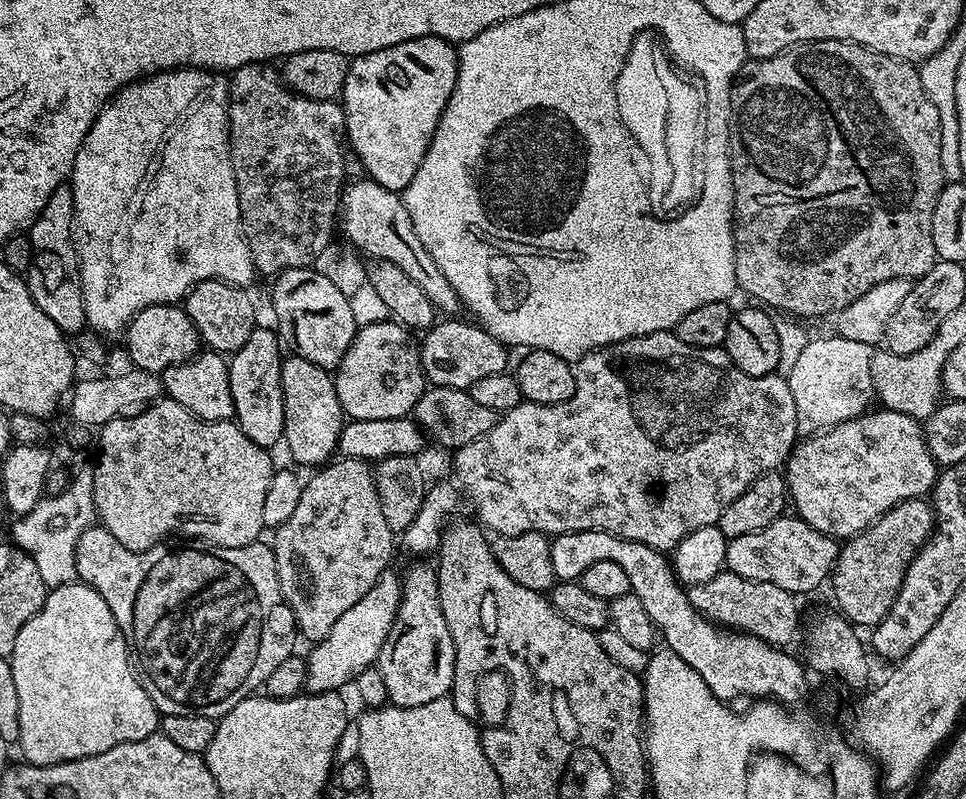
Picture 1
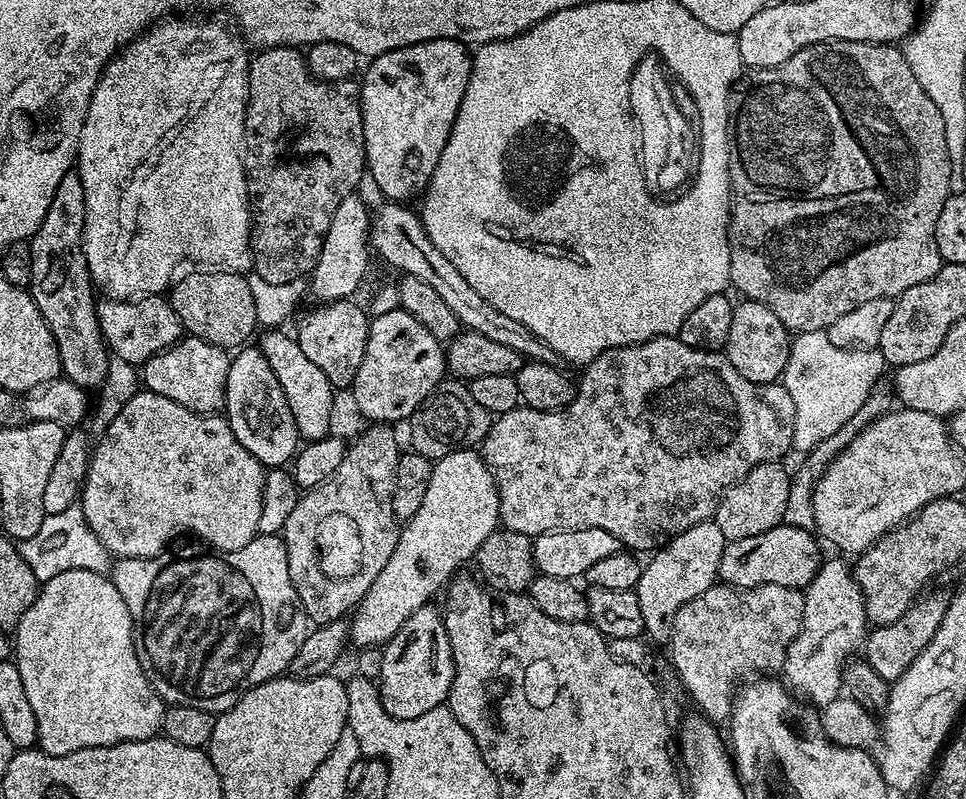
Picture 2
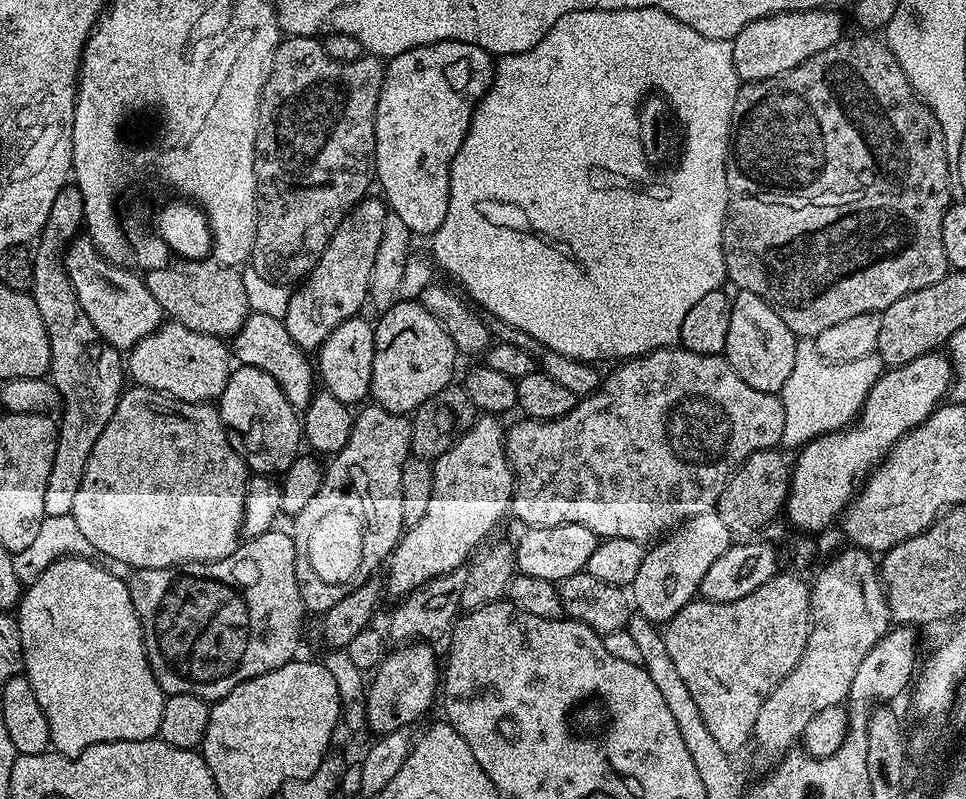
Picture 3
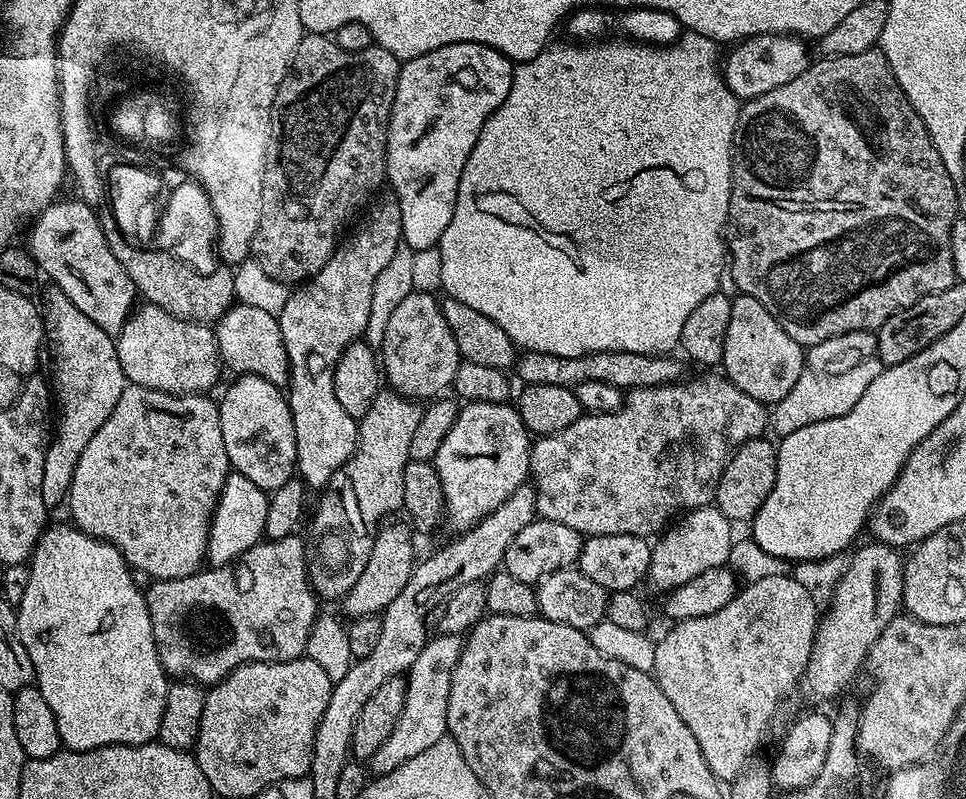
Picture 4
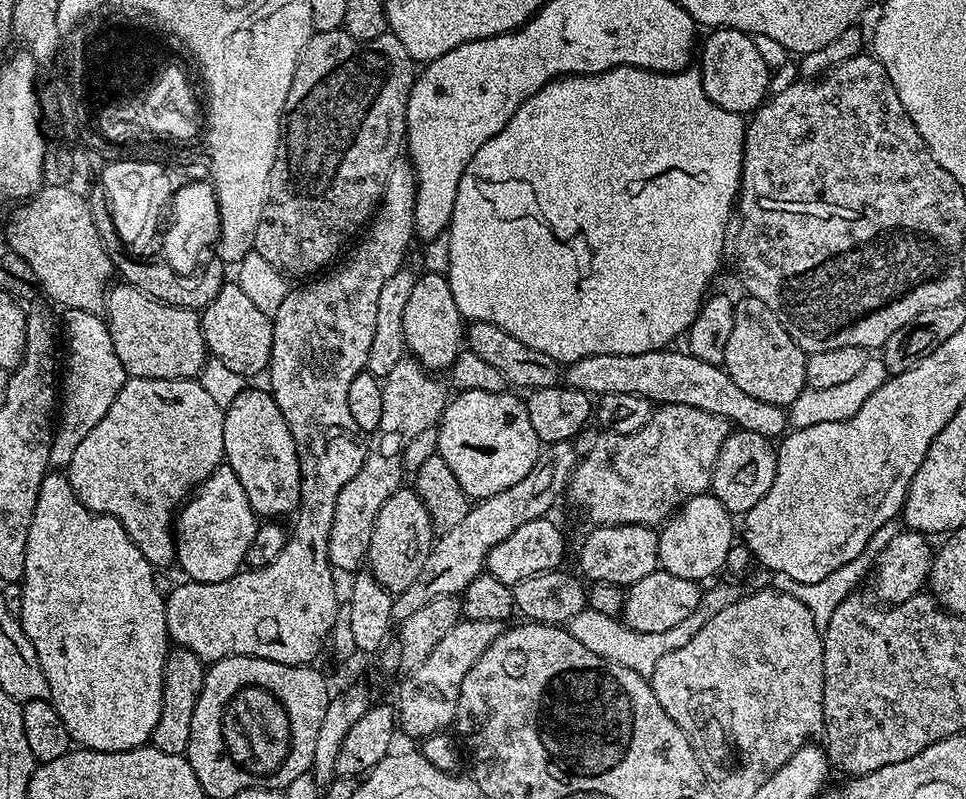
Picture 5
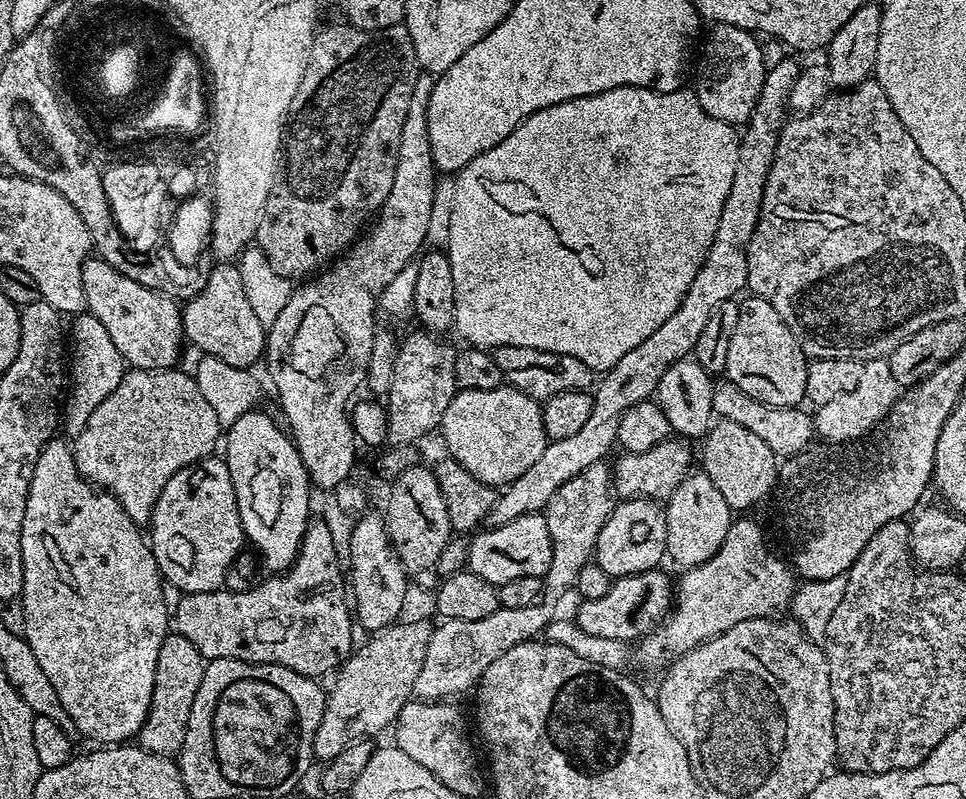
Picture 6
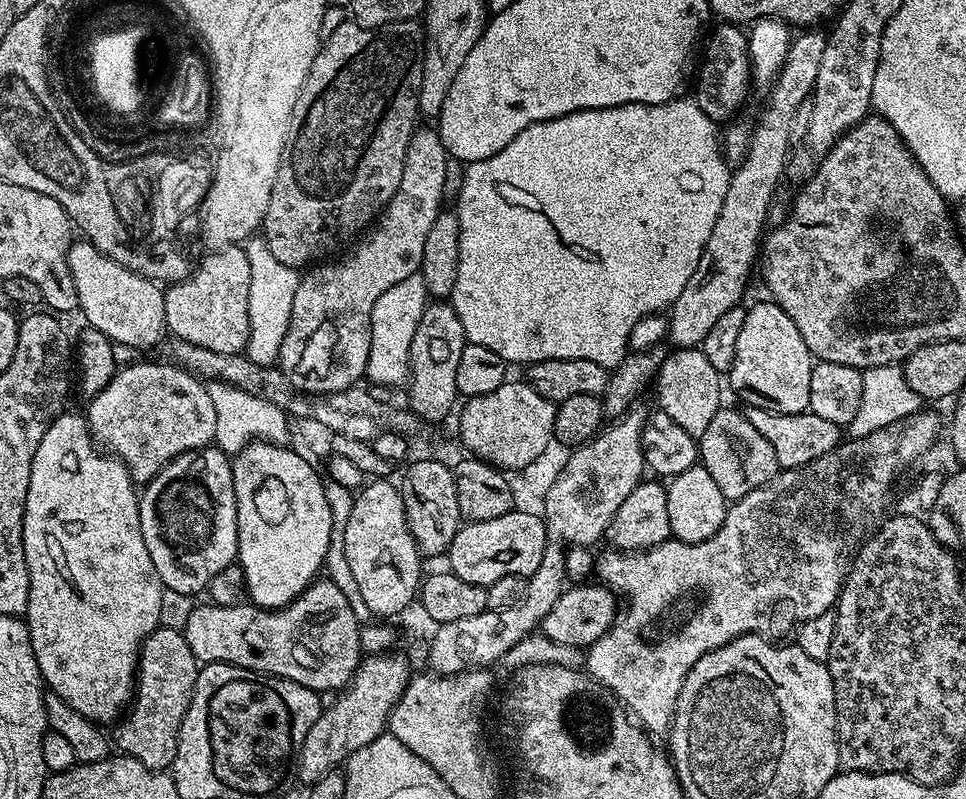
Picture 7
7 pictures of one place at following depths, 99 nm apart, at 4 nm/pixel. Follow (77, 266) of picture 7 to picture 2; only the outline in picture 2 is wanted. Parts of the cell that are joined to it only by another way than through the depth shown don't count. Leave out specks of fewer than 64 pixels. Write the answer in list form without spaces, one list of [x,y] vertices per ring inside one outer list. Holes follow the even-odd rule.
[[[185,335],[174,346],[157,352],[142,366],[142,384],[149,392],[157,392],[186,410],[216,414],[223,409],[230,356],[225,349],[197,336]]]

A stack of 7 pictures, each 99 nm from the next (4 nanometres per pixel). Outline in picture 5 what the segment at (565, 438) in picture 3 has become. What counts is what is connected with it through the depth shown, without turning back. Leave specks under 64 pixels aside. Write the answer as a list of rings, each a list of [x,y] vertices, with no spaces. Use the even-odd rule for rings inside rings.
[[[662,404],[653,411],[651,418],[644,426],[634,434],[618,434],[607,430],[601,431],[600,437],[593,442],[588,448],[588,453],[579,457],[576,469],[572,472],[572,476],[568,479],[568,487],[566,489],[566,500],[569,500],[574,507],[580,512],[585,512],[596,526],[605,524],[647,524],[649,526],[659,525],[661,522],[667,521],[670,516],[685,501],[694,498],[696,495],[707,493],[712,487],[712,471],[714,470],[714,462],[718,450],[722,446],[722,442],[728,436],[730,425],[724,417],[718,414],[708,414],[706,410],[698,410],[689,404]]]

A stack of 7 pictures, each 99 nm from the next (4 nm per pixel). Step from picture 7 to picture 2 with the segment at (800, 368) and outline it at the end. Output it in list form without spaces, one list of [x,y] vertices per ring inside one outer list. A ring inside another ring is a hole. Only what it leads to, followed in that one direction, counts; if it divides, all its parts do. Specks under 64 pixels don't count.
[[[741,299],[733,307],[730,318],[730,338],[724,352],[728,361],[746,378],[755,384],[775,384],[783,377],[790,351],[790,329],[766,306],[753,300]]]

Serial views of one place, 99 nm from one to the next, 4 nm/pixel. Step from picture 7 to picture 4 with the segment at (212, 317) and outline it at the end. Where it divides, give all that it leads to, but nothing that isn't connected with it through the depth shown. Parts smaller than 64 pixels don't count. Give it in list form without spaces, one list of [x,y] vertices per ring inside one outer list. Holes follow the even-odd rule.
[[[237,302],[221,320],[215,321],[214,331],[220,362],[227,371],[229,368],[232,374],[266,378],[266,382],[278,386],[281,390],[287,389],[290,362],[286,346],[282,342],[282,330],[277,317],[266,314],[266,310],[257,310],[254,306]]]

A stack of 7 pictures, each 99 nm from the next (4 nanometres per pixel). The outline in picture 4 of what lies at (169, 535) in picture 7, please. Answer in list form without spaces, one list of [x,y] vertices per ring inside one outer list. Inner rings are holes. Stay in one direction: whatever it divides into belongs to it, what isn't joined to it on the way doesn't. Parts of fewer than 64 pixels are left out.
[[[235,470],[229,471],[220,497],[216,500],[216,509],[212,511],[212,523],[208,526],[206,560],[209,565],[223,566],[239,561],[255,544],[265,539],[268,497],[269,493],[254,486],[250,478]]]

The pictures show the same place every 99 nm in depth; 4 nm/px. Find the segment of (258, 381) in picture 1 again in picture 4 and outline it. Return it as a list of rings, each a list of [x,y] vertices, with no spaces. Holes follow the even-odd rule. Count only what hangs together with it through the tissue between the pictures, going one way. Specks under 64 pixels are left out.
[[[237,375],[233,380],[236,381],[225,390],[224,397],[219,397],[218,400],[222,442],[226,446],[229,465],[246,478],[250,478],[254,486],[271,494],[278,490],[278,486],[286,486],[286,482],[293,479],[296,472],[296,435],[288,398],[281,388],[266,382],[266,378]]]

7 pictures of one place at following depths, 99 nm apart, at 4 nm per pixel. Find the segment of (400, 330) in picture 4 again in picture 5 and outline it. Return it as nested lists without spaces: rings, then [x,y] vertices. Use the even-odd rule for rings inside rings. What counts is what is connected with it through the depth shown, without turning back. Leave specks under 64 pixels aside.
[[[425,271],[423,275],[416,276],[414,288],[403,311],[404,346],[423,368],[433,374],[440,374],[452,367],[454,358],[458,358],[465,347],[466,321],[458,306],[454,306],[454,294],[450,294],[447,275],[432,271]]]

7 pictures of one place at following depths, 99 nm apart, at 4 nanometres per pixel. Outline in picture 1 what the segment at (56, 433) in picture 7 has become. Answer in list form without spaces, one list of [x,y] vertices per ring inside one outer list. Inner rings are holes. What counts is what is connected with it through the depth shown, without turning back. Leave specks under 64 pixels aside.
[[[83,582],[68,583],[61,587],[53,595],[50,608],[26,630],[26,638],[22,638],[22,646],[14,653],[16,665],[18,666],[18,682],[22,682],[22,714],[23,724],[18,733],[18,741],[24,747],[24,756],[29,765],[45,768],[51,764],[61,764],[62,762],[74,762],[86,758],[95,752],[106,750],[123,740],[138,738],[156,731],[162,720],[162,705],[158,694],[150,686],[148,677],[144,674],[144,669],[136,655],[136,650],[132,646],[132,635],[126,630],[122,618],[114,610],[114,606],[108,601],[108,597],[98,588]]]

